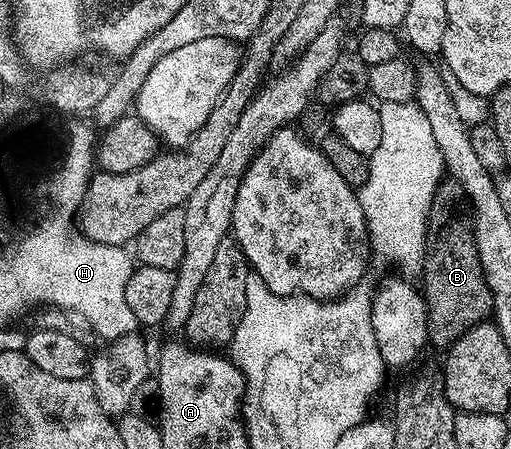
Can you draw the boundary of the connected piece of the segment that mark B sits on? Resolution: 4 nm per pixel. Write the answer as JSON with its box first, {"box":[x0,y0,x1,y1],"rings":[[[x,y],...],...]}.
{"box":[423,181,492,349],"rings":[[[444,181],[435,190],[427,218],[427,249],[423,253],[423,288],[427,304],[427,337],[430,346],[450,349],[479,323],[492,318],[491,294],[481,269],[475,240],[475,217],[459,184]]]}

